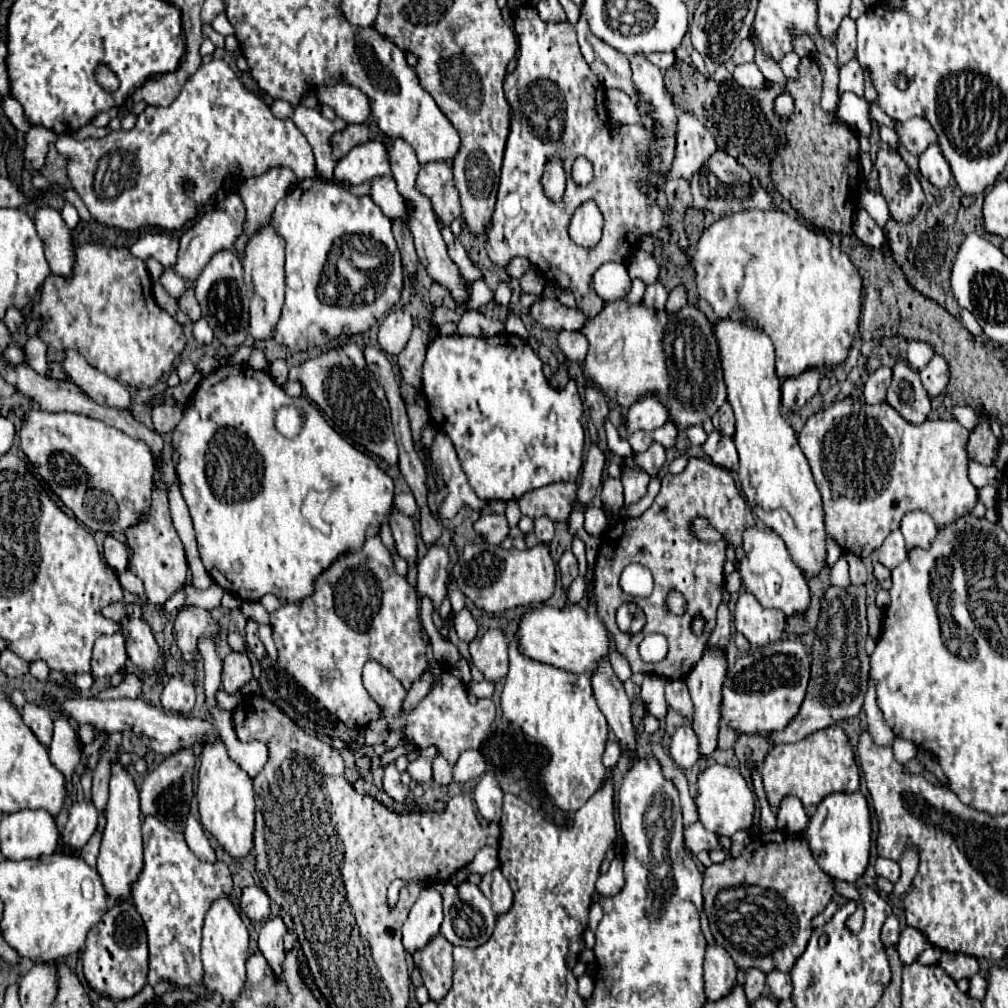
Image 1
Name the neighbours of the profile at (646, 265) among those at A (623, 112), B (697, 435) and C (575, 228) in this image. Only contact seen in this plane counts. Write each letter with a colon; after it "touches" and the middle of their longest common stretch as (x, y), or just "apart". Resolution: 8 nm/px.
A: apart
B: apart
C: apart

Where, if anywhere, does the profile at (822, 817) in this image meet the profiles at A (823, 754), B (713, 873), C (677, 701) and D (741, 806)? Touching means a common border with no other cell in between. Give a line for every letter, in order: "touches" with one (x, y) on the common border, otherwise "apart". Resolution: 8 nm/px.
A: touches (832, 793)
B: touches (814, 857)
C: apart
D: apart

